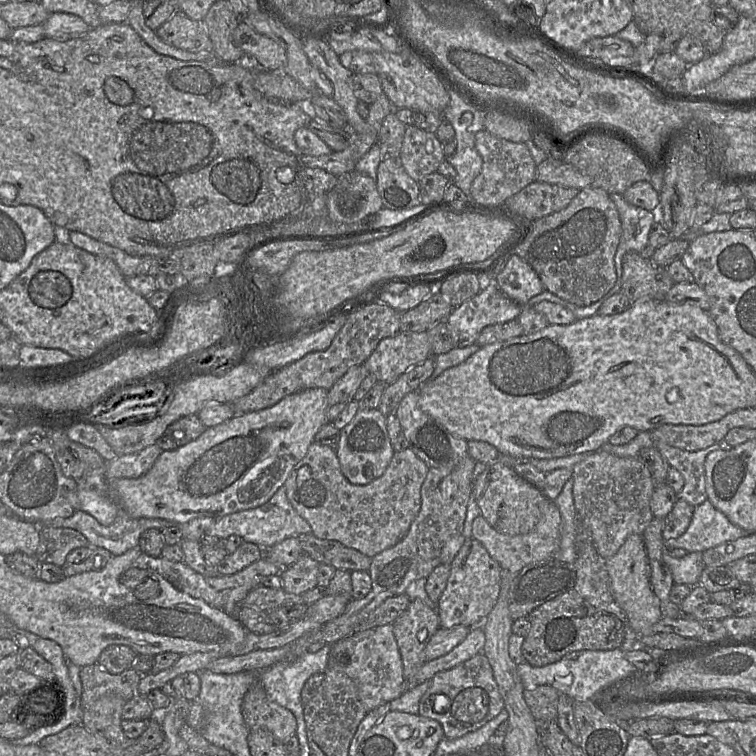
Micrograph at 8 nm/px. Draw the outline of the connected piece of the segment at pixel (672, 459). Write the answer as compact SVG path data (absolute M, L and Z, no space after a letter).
M725 439L697 451L686 451L665 443L658 443L656 447L669 466L676 468L685 479L682 490L677 493L678 499L684 500L694 507L707 499L705 477L707 455L712 451L732 448Z

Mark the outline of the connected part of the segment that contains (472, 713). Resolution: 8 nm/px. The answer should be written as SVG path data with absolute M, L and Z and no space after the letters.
M481 652L458 666L437 673L419 703L419 716L440 723L444 738L457 739L483 727L504 709L487 657Z

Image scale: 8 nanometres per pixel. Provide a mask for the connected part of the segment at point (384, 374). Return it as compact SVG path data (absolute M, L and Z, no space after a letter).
M428 331L399 332L382 339L363 364L379 382L390 384L432 355Z

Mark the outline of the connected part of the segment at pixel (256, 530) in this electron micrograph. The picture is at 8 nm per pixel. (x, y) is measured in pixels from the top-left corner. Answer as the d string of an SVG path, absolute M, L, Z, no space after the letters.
M281 486L265 504L216 519L207 530L206 535L216 536L220 539L227 539L232 535L237 535L242 537L245 542L254 543L262 549L268 550L286 538L310 533L312 533L311 526L296 512L287 498L285 486Z

